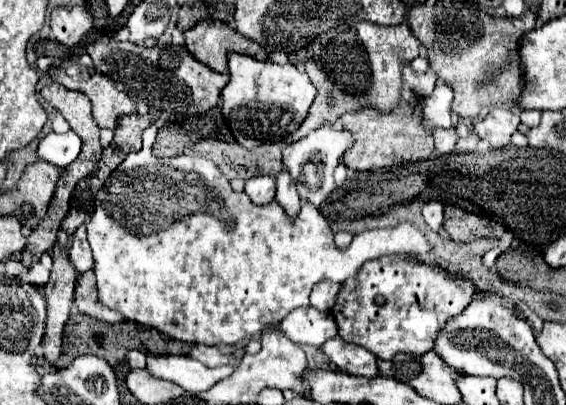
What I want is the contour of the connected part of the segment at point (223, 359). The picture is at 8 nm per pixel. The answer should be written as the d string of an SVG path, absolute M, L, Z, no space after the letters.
M193 345L189 351L189 357L201 361L207 367L217 367L217 365L225 365L225 363L235 365L233 355L225 355L217 347L207 347L207 345Z

